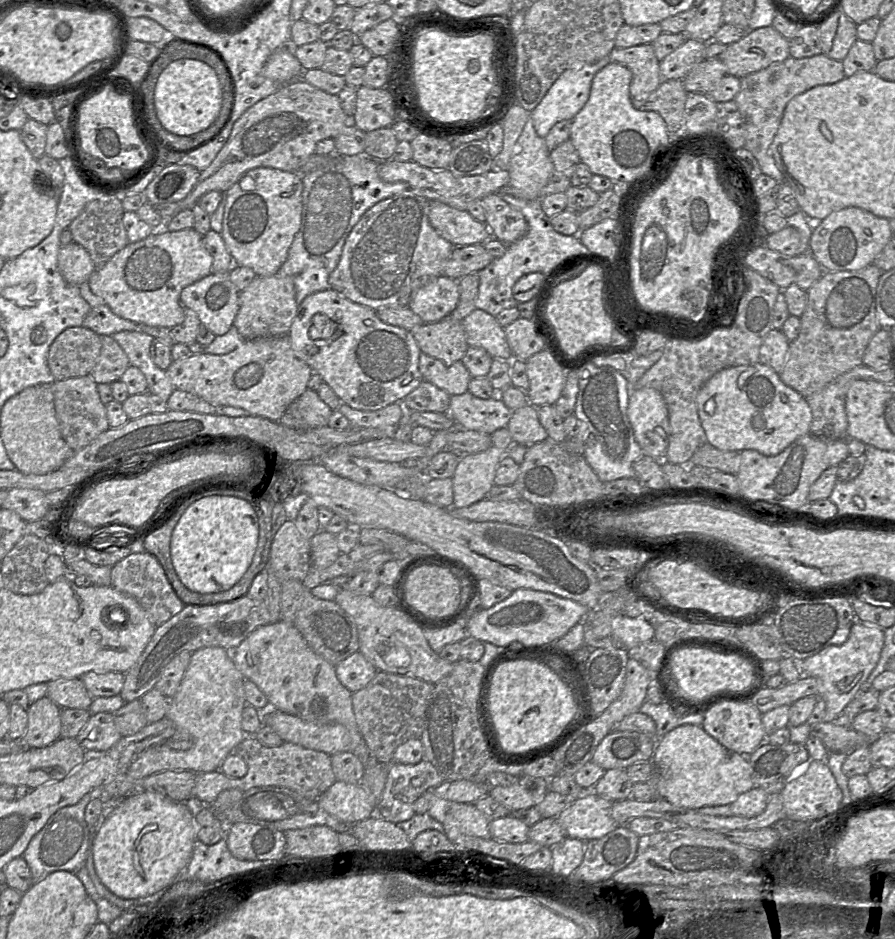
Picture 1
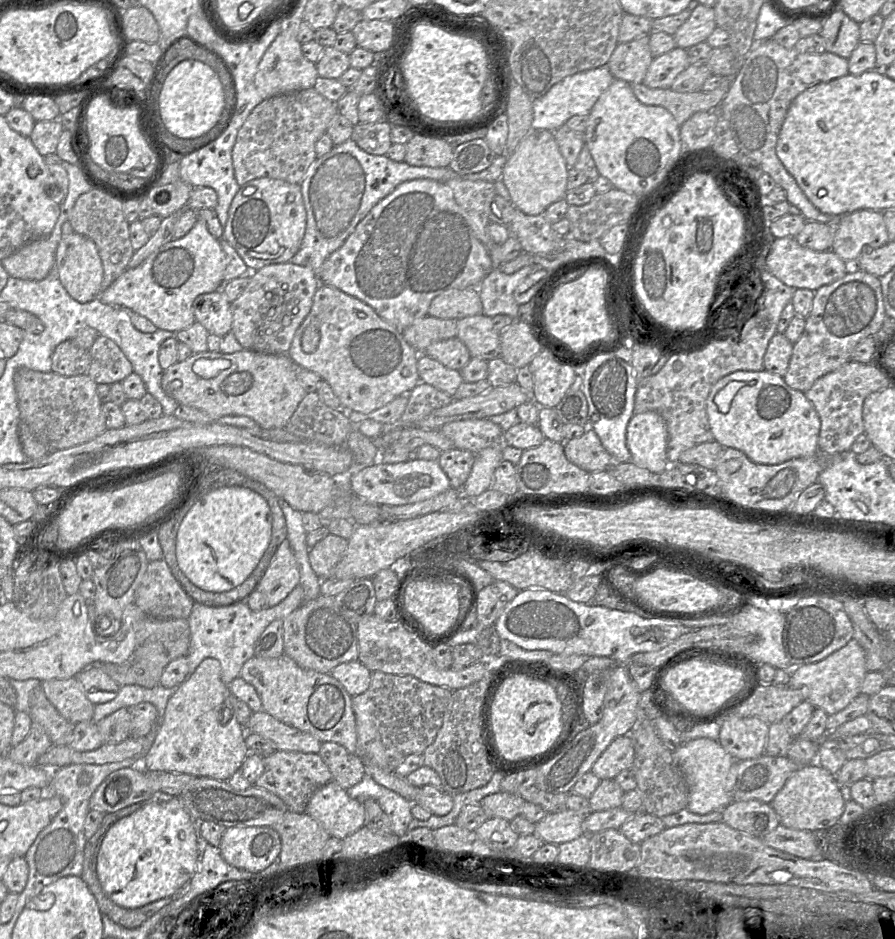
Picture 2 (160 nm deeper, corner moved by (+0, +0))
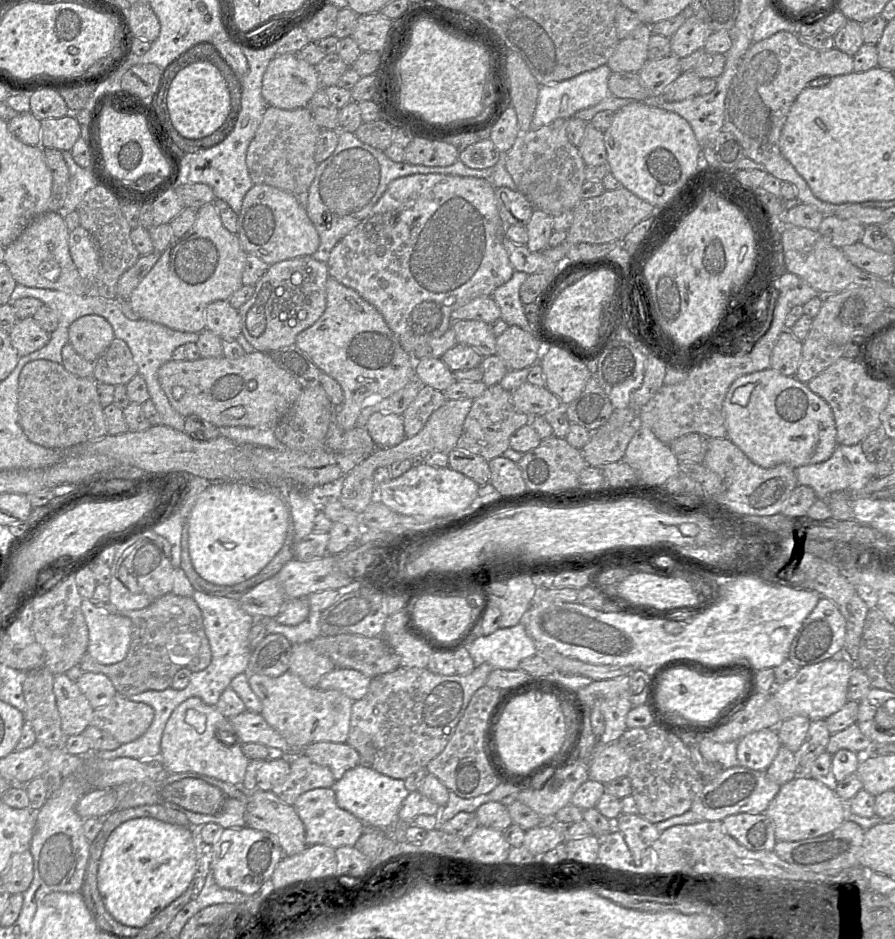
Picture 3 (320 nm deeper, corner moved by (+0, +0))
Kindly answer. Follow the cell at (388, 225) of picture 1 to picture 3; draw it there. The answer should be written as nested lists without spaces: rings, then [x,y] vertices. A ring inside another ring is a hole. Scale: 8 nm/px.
[[[436,173],[412,174],[393,180],[368,215],[331,250],[326,262],[329,276],[355,290],[365,301],[374,306],[397,336],[402,348],[412,354],[416,348],[442,336],[452,326],[451,313],[454,310],[475,298],[491,296],[496,288],[512,277],[514,268],[503,245],[507,225],[501,219],[496,204],[495,189],[489,179]]]

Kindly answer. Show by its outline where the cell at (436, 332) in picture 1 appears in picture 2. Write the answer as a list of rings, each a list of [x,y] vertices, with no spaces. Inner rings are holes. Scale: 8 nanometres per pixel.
[[[457,337],[434,342],[421,354],[426,354],[447,368],[458,371],[471,359],[467,347]]]

